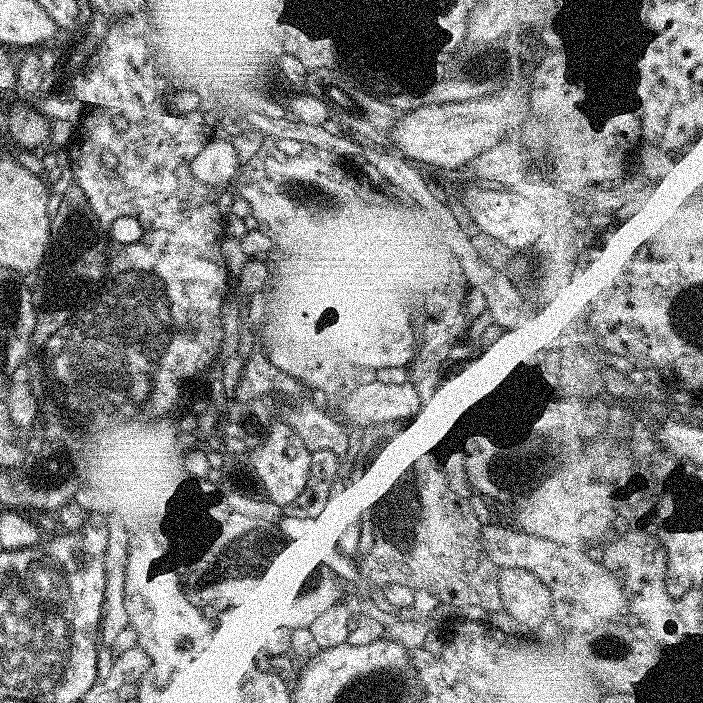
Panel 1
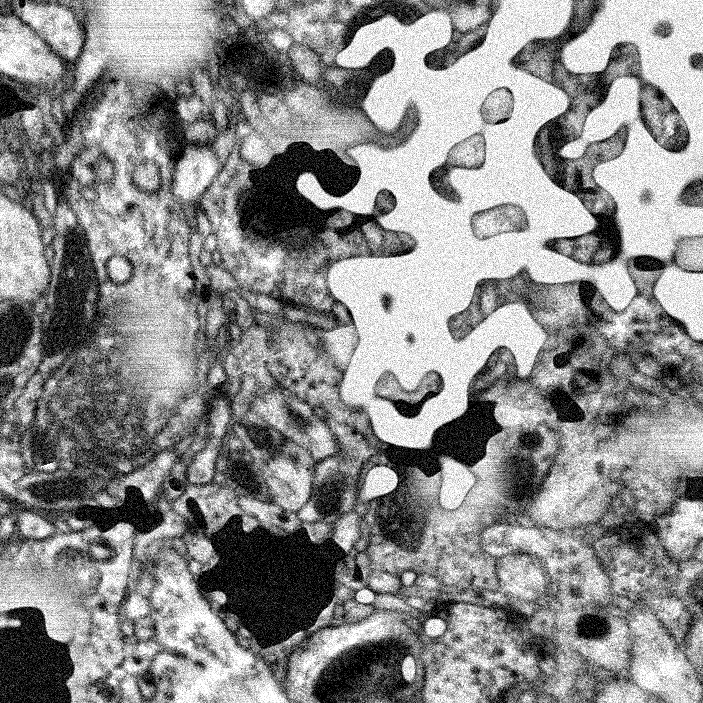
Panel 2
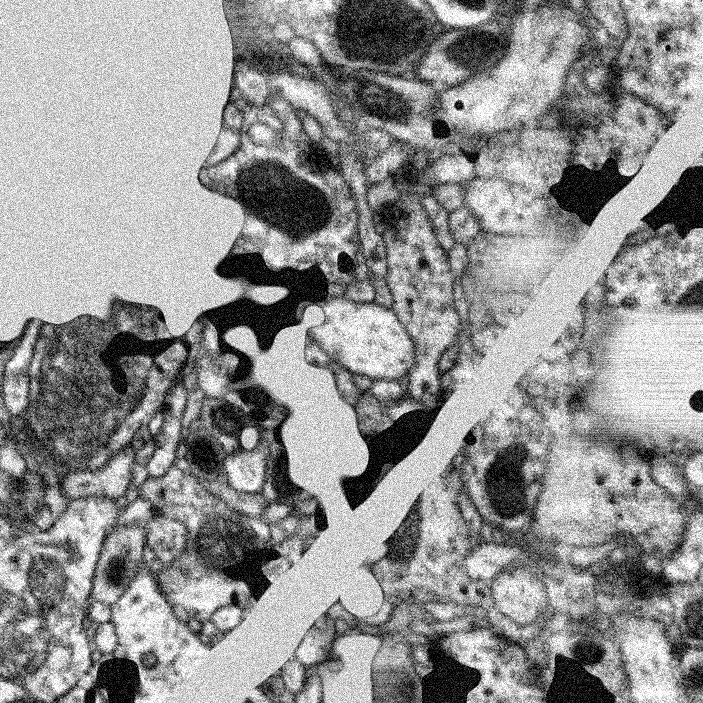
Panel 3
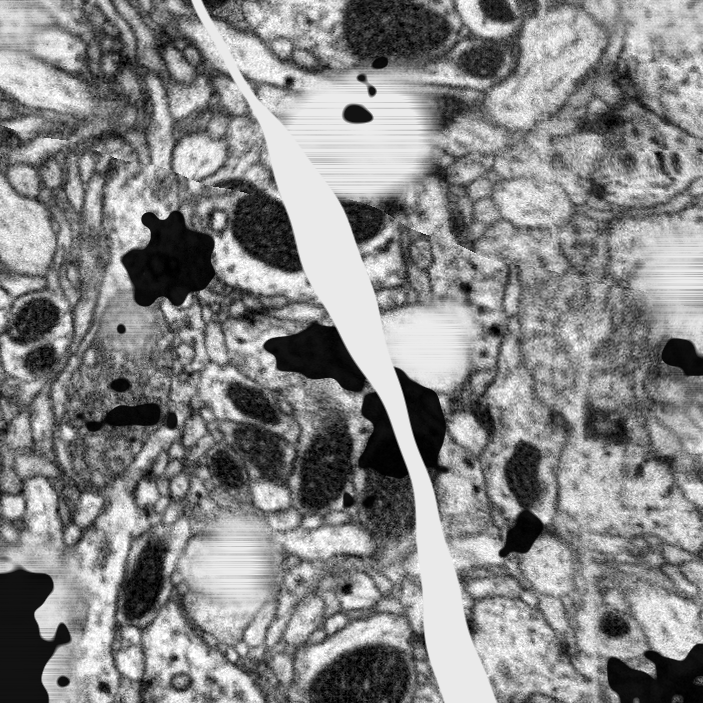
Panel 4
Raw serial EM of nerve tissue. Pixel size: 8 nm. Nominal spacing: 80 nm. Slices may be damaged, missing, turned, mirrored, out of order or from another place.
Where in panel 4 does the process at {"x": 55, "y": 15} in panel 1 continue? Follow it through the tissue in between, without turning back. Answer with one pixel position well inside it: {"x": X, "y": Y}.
{"x": 54, "y": 46}

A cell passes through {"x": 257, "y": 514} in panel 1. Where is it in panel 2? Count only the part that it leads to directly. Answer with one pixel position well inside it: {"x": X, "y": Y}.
{"x": 269, "y": 513}

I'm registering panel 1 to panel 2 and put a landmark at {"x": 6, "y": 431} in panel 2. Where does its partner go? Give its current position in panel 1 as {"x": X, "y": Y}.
{"x": 10, "y": 387}

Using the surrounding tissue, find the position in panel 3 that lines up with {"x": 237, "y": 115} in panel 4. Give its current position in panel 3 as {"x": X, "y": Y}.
{"x": 251, "y": 98}

